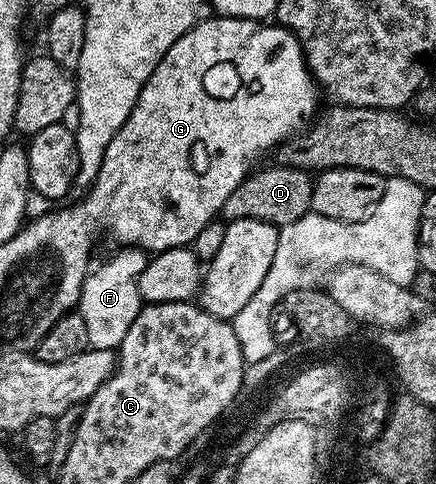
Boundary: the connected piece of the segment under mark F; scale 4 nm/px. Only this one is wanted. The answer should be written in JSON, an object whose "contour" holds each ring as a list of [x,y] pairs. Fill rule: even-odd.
{"contour":[[[121,249],[118,255],[110,257],[106,263],[92,268],[81,290],[79,313],[87,325],[89,346],[94,351],[120,348],[131,321],[141,312],[143,300],[139,293],[139,277],[147,262],[146,252],[140,249]]]}

